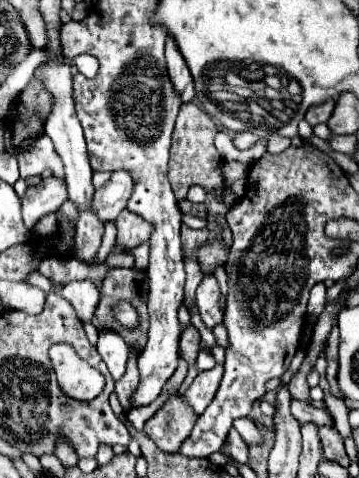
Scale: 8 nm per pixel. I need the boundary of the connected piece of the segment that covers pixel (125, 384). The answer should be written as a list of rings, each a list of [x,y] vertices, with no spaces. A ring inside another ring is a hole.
[[[137,349],[129,351],[129,361],[127,361],[127,373],[115,383],[115,391],[119,395],[123,411],[131,409],[131,393],[137,389],[139,383],[139,371],[137,371]]]

